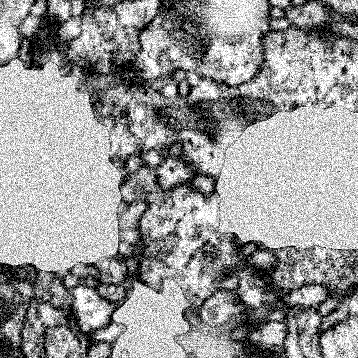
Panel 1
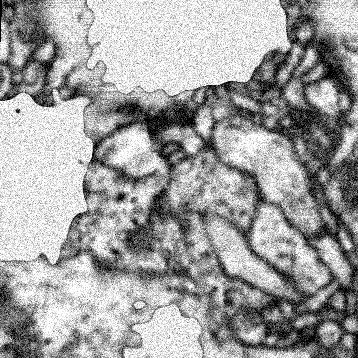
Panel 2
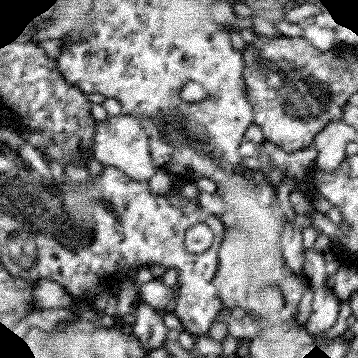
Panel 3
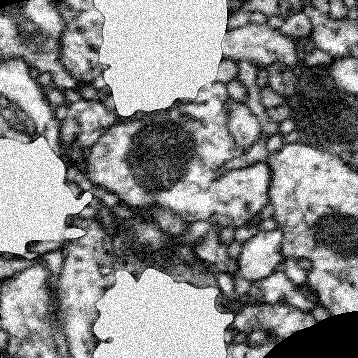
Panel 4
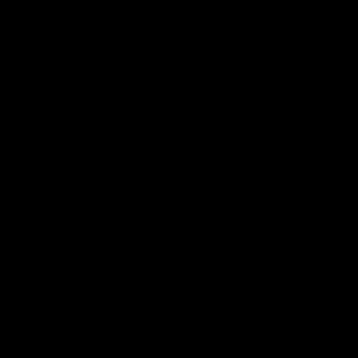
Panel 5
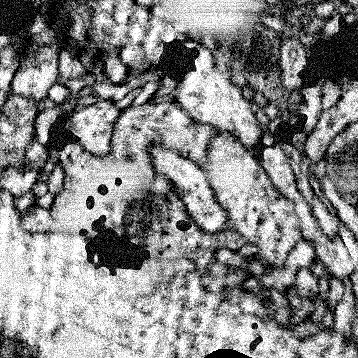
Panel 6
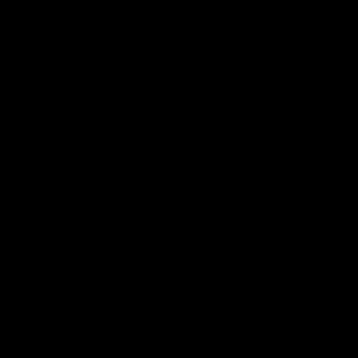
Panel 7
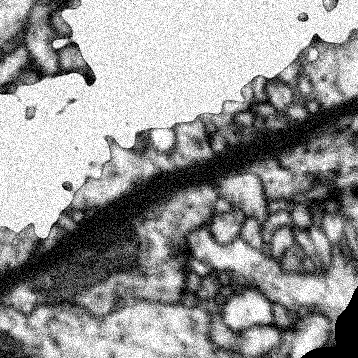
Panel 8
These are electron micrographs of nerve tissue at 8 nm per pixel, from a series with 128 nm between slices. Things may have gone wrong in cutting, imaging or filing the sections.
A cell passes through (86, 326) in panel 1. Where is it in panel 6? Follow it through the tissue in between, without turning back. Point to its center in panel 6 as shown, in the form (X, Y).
(307, 287)

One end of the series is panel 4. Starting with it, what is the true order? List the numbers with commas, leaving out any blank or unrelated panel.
4, 6, 2, 8, 3, 1

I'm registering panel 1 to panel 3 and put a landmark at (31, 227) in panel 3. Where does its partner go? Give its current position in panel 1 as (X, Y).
(228, 288)

